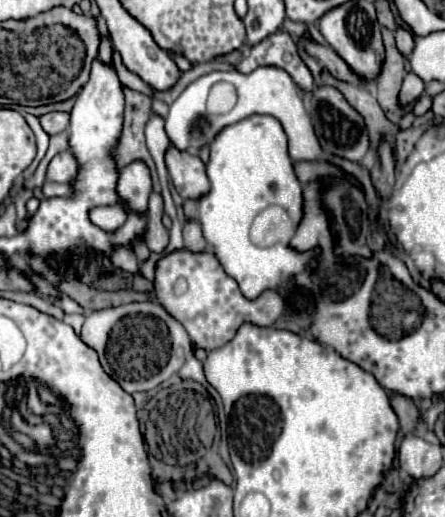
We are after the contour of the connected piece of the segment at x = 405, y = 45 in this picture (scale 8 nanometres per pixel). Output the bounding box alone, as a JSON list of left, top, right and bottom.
[394,28,416,58]

